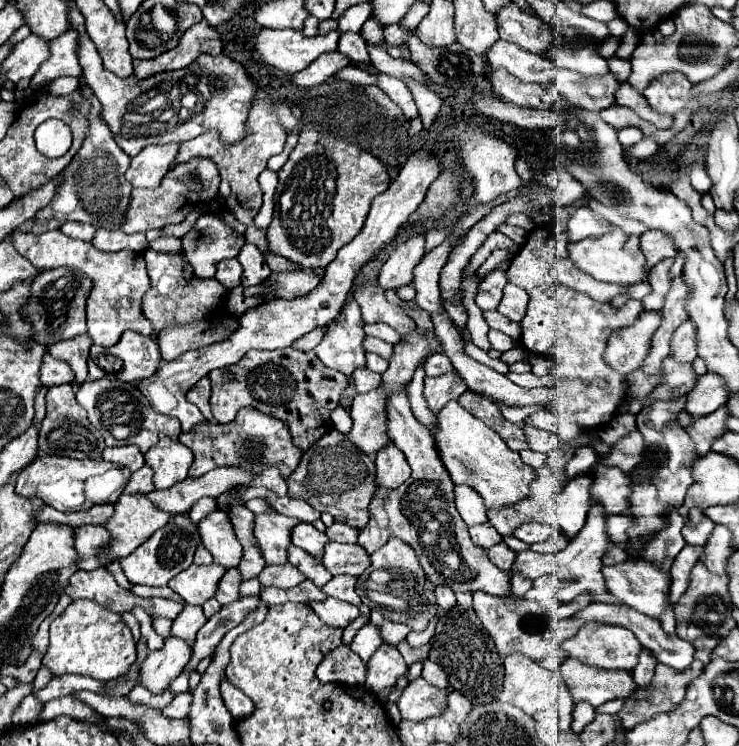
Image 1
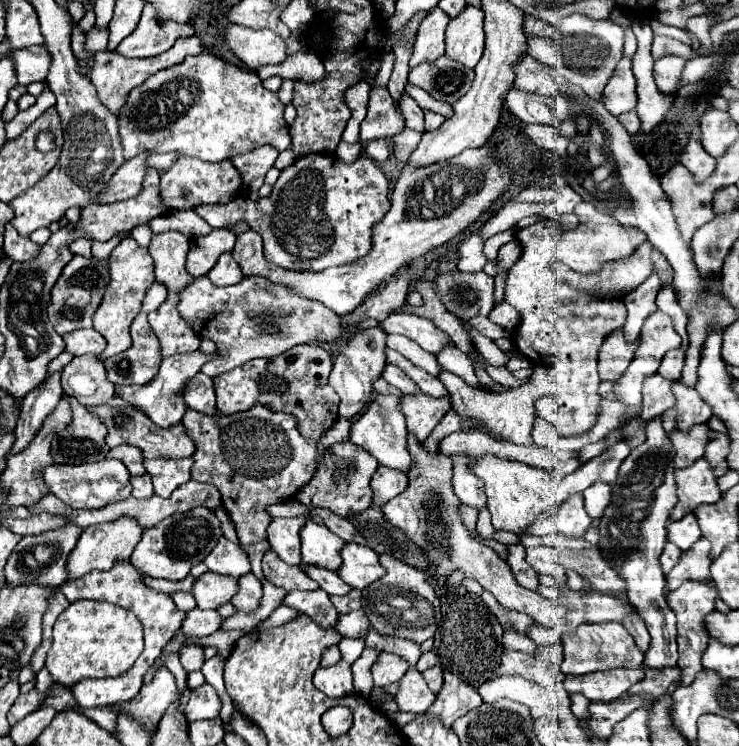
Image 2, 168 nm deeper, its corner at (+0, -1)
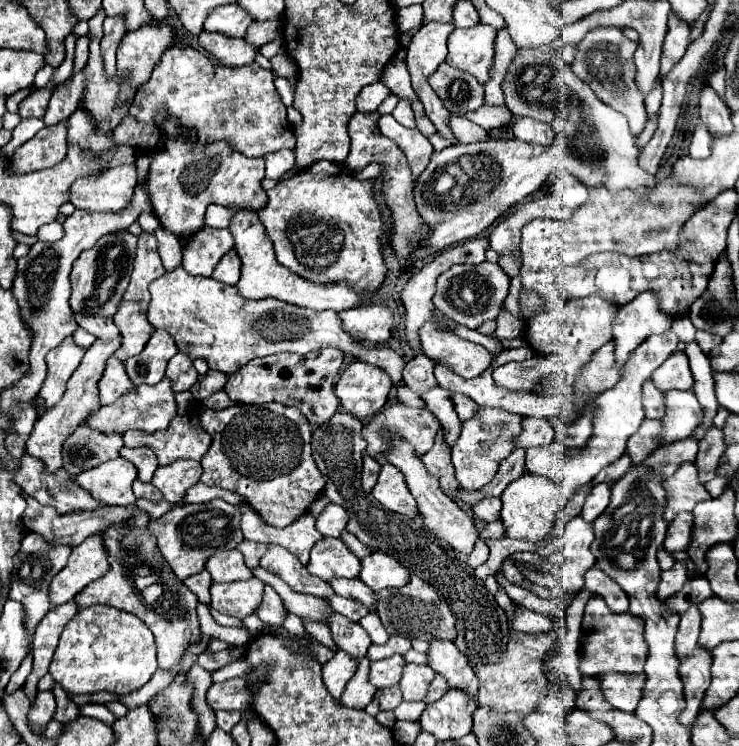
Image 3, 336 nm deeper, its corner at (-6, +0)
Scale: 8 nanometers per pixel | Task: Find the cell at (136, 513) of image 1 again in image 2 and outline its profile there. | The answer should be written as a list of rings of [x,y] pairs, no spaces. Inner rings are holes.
[[[119,518],[115,522],[89,526],[89,530],[85,530],[81,534],[79,542],[67,556],[69,580],[81,578],[81,576],[89,574],[91,570],[109,570],[115,564],[115,560],[127,560],[131,556],[133,548],[137,546],[139,538],[141,538],[141,526],[133,518]]]

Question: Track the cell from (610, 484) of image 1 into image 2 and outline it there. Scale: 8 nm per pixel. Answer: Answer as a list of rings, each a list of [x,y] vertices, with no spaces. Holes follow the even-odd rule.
[[[595,482],[593,486],[589,486],[583,492],[585,498],[585,510],[591,518],[601,518],[603,510],[609,506],[611,502],[611,486],[605,482]]]

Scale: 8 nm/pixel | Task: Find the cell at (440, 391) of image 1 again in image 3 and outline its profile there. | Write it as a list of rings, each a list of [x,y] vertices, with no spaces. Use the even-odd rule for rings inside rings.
[[[395,403],[379,411],[371,423],[363,429],[363,439],[367,441],[365,455],[381,459],[385,451],[385,441],[379,437],[381,429],[389,429],[395,435],[407,439],[419,455],[427,453],[433,447],[433,441],[441,429],[439,419],[427,409],[413,409],[403,403]]]

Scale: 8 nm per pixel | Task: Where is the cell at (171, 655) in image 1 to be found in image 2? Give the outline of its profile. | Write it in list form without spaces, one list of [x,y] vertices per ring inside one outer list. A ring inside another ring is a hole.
[[[161,668],[155,674],[153,682],[143,684],[141,692],[135,698],[131,698],[129,702],[115,704],[115,708],[119,710],[119,714],[129,714],[143,726],[149,726],[155,730],[159,724],[159,718],[165,714],[167,706],[173,702],[175,696],[177,696],[175,678],[169,670]]]

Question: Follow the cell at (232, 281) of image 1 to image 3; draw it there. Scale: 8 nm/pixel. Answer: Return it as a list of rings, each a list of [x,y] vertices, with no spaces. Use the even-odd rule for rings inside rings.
[[[229,251],[223,255],[223,259],[219,261],[219,265],[213,271],[213,279],[219,283],[227,283],[227,285],[237,285],[239,281],[239,269],[241,269],[241,261],[239,255],[235,251]]]

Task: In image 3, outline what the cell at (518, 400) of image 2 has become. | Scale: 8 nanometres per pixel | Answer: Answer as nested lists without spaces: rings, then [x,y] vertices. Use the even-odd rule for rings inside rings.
[[[479,407],[471,419],[461,423],[461,435],[455,441],[455,447],[451,447],[451,463],[455,467],[455,479],[459,481],[461,491],[477,491],[495,477],[499,463],[509,457],[515,448],[513,439],[522,430],[521,421],[521,416],[505,409]]]

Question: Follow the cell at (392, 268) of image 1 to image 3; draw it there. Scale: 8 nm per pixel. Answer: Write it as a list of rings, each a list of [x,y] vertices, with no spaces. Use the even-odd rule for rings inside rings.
[[[361,305],[355,309],[347,309],[339,313],[343,327],[357,337],[359,341],[365,341],[367,345],[379,345],[385,343],[391,335],[393,327],[393,311],[389,305]]]

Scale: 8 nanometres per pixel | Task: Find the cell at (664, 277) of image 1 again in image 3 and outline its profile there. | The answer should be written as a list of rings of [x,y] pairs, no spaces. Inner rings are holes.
[[[645,291],[631,303],[621,305],[613,325],[615,359],[619,361],[619,365],[625,365],[629,353],[639,347],[649,335],[671,329],[673,319],[675,317],[667,315],[659,307],[659,297],[651,291]]]

